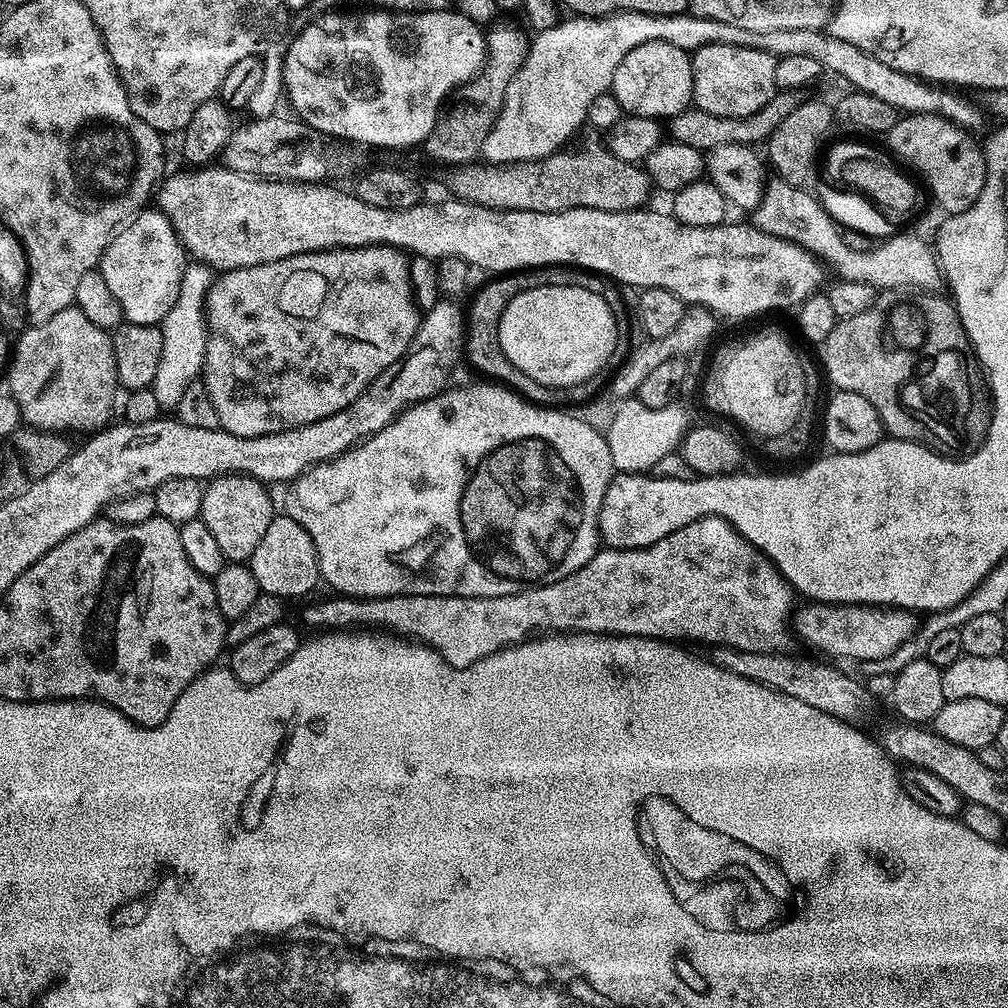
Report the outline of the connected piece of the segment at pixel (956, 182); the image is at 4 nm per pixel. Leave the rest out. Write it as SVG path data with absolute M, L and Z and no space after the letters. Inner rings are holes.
M914 112L901 115L894 122L894 126L886 133L886 141L889 150L901 156L909 164L907 167L921 181L924 179L928 183L933 198L945 208L943 211L951 214L970 207L982 194L987 180L983 147L978 140L976 144L972 136L975 135L969 129L959 128L946 118Z

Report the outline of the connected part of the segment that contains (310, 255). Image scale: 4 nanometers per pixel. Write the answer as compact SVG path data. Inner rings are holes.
M372 244L369 248L333 248L326 252L303 252L297 256L282 258L278 262L266 262L262 266L227 269L221 275L224 277L217 284L215 281L211 285L208 294L208 303L206 305L208 341L204 347L204 370L202 373L205 390L208 392L209 400L214 404L214 408L217 411L219 427L223 431L230 434L238 434L242 438L254 438L262 434L274 434L282 430L290 430L294 426L306 426L310 422L318 422L318 418L330 418L330 414L338 414L342 410L346 410L346 406L350 406L350 402L354 402L354 398L358 398L358 394L362 394L362 390L366 390L366 386L370 386L370 382L374 382L374 378L378 378L378 374L382 374L382 370L386 370L386 366L390 366L394 362L398 362L398 358L402 358L402 354L408 349L410 342L414 338L417 326L420 325L421 313L416 307L415 300L412 299L412 283L408 278L408 261L409 257L398 248L391 248L388 244Z

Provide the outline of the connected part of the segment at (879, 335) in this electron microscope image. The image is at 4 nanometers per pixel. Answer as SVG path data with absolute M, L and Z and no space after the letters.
M911 286L907 288L885 288L877 295L876 301L870 306L870 310L862 310L862 314L854 314L854 318L841 320L836 329L830 334L830 338L824 340L824 368L828 371L828 380L833 389L842 392L862 394L874 410L878 410L878 418L884 423L885 433L894 440L913 440L915 444L923 444L943 455L953 458L969 456L971 452L977 452L982 442L988 437L988 427L992 421L992 401L986 387L984 373L980 371L976 363L976 355L972 353L972 343L968 340L966 330L956 313L956 306L947 295L939 296L936 290L921 290Z

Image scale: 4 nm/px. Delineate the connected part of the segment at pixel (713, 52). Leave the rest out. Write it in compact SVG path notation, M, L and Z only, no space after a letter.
M707 44L691 53L692 104L710 114L726 118L742 118L762 110L778 89L774 82L777 57L761 48L734 44Z

